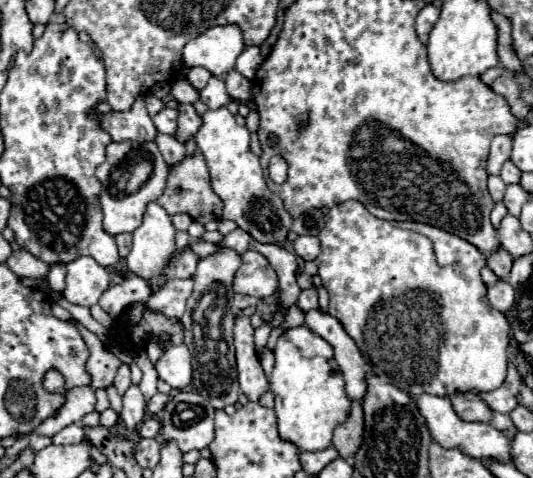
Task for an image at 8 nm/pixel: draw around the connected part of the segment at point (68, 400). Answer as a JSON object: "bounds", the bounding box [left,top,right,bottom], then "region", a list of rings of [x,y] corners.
{"bounds":[34,386,96,436],"region":[[[78,386],[72,390],[64,392],[64,404],[58,408],[56,416],[50,416],[48,420],[44,420],[34,434],[46,434],[46,436],[54,436],[56,432],[60,432],[62,428],[80,422],[86,414],[96,410],[96,396],[92,386]]]}

